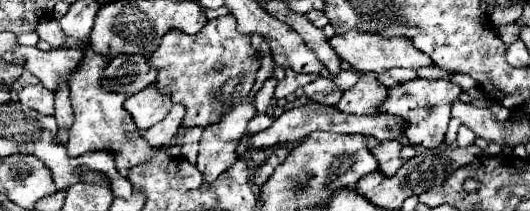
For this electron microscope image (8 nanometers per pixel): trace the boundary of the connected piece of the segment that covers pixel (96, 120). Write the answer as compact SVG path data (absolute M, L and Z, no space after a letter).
M89 44L83 48L83 58L79 66L69 76L69 88L71 88L71 106L75 112L75 122L69 128L69 140L67 140L67 152L69 156L81 156L85 152L111 148L117 150L117 168L125 176L131 166L137 166L141 162L147 162L153 158L155 150L149 146L149 142L141 136L139 128L135 126L131 114L123 108L125 94L121 92L109 92L103 88L103 72L109 64L111 56L97 54Z

